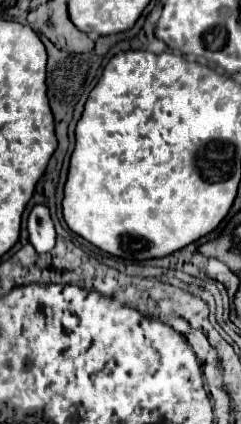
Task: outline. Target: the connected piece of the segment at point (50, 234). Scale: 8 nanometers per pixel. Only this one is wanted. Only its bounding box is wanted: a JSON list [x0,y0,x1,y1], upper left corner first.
[27,205,55,253]

